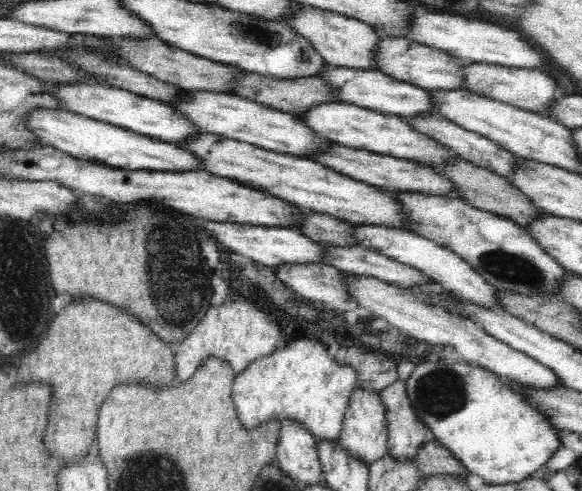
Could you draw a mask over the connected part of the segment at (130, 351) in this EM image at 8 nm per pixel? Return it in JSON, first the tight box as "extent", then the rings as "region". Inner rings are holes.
{"extent":[18,298,175,462],"region":[[[70,298],[46,326],[46,334],[38,340],[38,346],[30,354],[18,358],[18,382],[46,382],[52,386],[48,430],[46,430],[46,450],[60,462],[72,462],[88,454],[95,444],[96,418],[98,408],[106,400],[106,394],[118,382],[148,383],[150,387],[170,387],[175,384],[175,360],[170,344],[164,343],[145,323],[96,298]]]}

